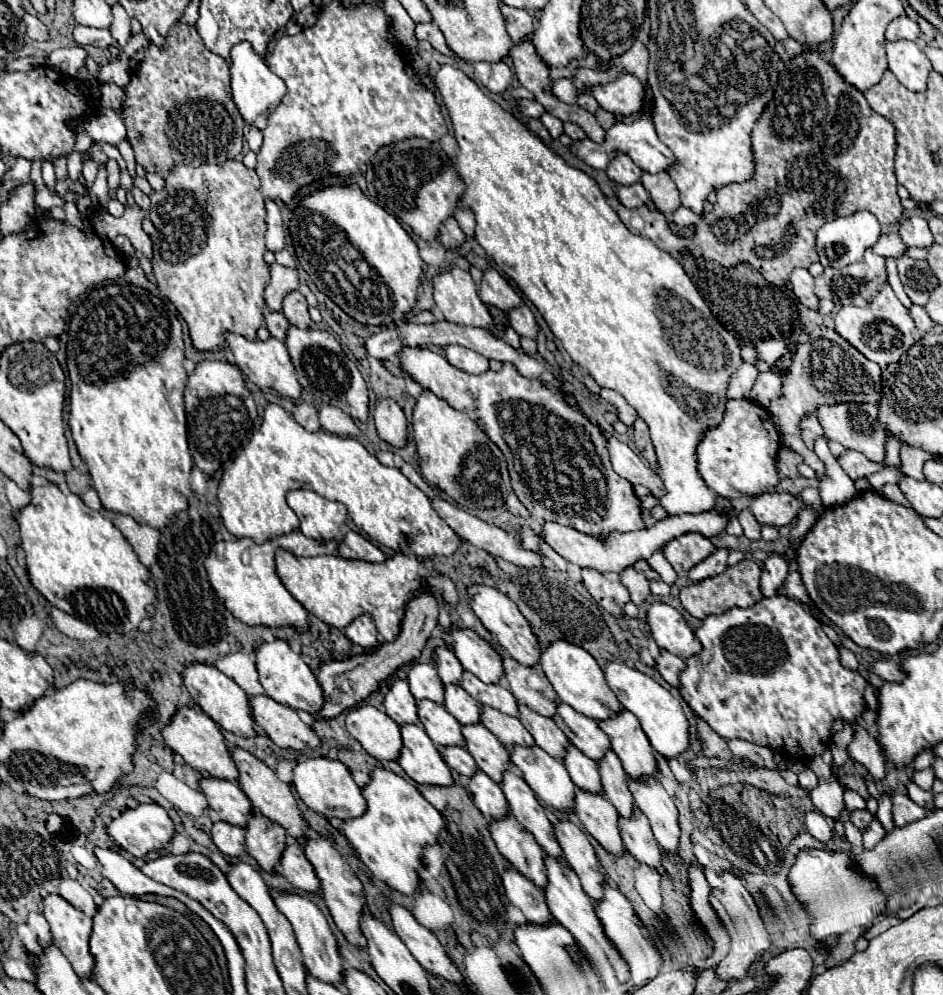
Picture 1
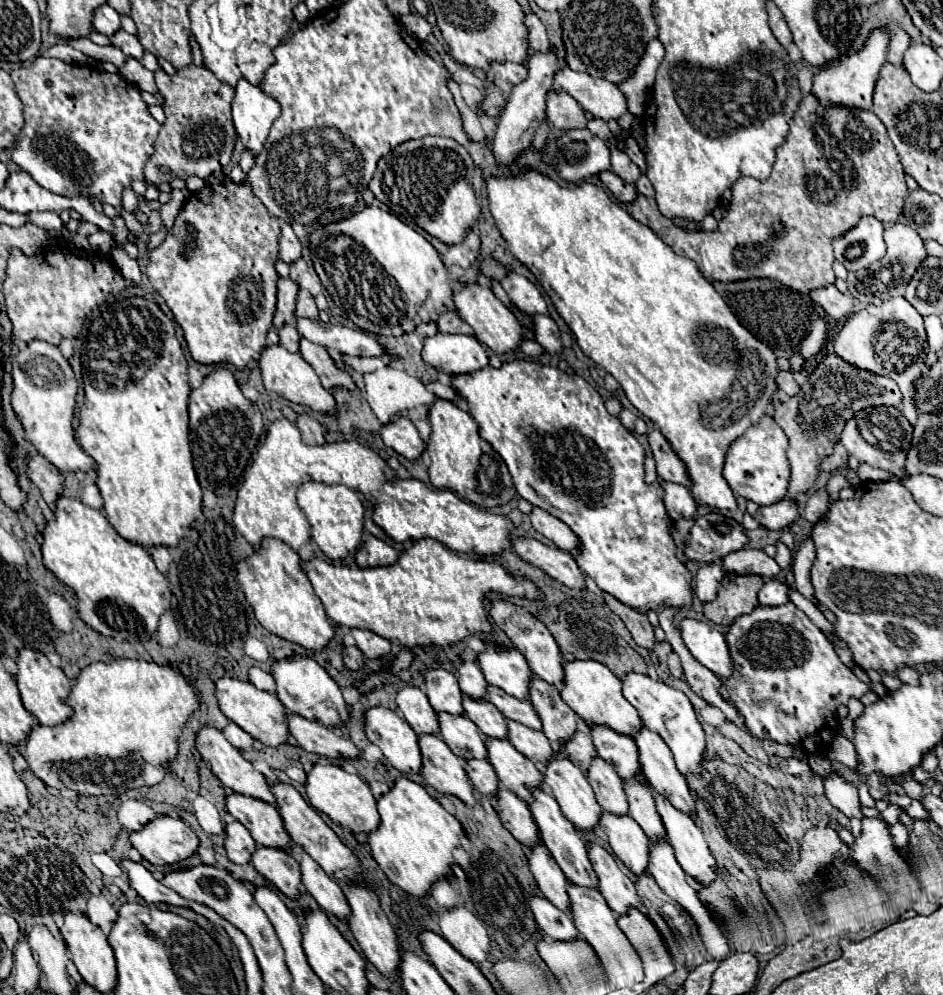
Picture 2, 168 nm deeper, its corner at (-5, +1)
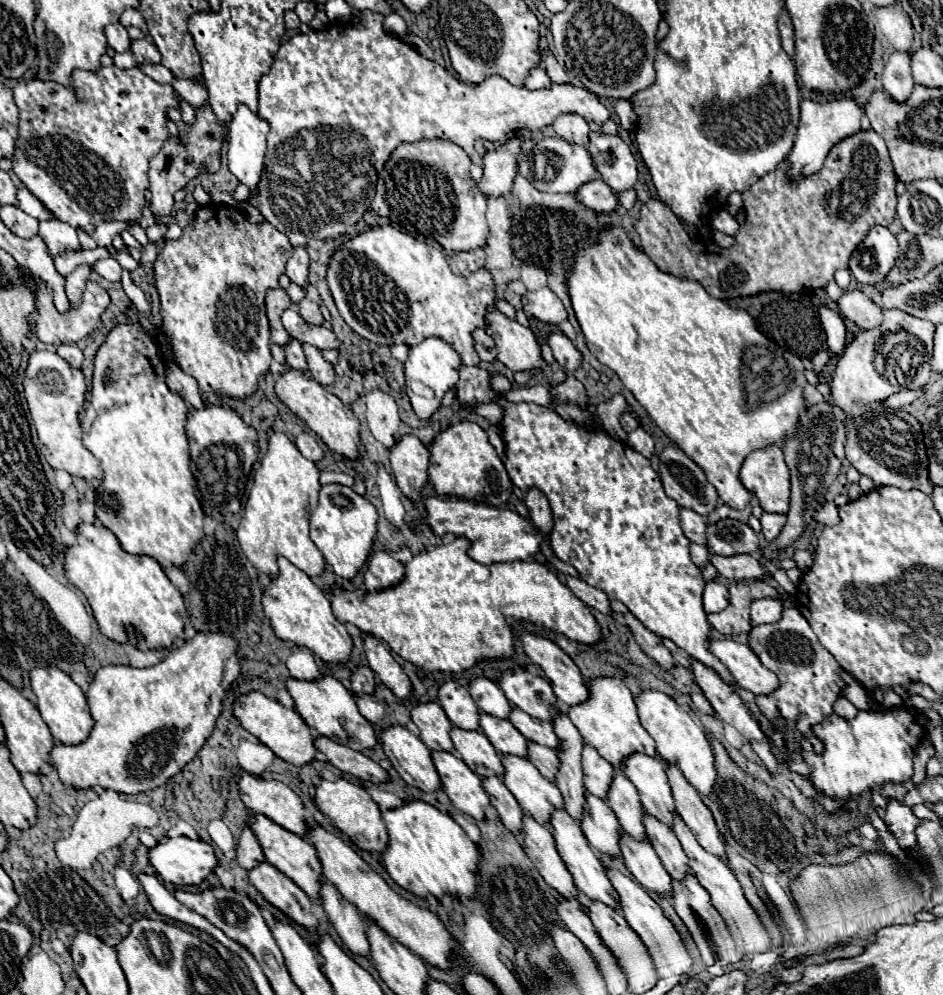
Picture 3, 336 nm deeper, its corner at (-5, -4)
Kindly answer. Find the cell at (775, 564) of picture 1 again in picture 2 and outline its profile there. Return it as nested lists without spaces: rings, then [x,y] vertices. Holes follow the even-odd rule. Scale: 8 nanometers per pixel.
[[[778,578],[768,580],[758,592],[760,606],[782,606],[788,602],[788,588]]]

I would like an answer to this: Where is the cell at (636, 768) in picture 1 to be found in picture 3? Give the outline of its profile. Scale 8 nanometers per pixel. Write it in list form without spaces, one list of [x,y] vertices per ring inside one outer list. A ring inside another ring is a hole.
[[[662,761],[662,763],[664,763],[664,771],[672,789],[676,813],[692,829],[696,841],[706,851],[714,853],[720,859],[726,859],[724,845],[722,845],[722,839],[720,839],[720,833],[718,833],[718,827],[714,823],[710,809],[702,803],[696,789],[692,789],[692,785],[686,781],[680,769],[676,769],[676,765],[668,765],[668,761]]]

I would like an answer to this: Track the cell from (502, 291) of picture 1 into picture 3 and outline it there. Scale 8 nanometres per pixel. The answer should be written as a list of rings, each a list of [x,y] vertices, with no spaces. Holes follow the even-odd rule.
[[[548,287],[528,291],[526,295],[522,295],[522,305],[528,315],[532,315],[544,323],[556,325],[568,317],[562,301]]]

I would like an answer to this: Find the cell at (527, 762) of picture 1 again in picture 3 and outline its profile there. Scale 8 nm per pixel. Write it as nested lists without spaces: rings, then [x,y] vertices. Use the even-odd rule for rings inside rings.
[[[584,793],[584,817],[580,819],[580,827],[588,843],[610,857],[620,857],[618,837],[620,837],[620,825],[612,809],[606,805],[606,801],[592,797],[592,793]]]

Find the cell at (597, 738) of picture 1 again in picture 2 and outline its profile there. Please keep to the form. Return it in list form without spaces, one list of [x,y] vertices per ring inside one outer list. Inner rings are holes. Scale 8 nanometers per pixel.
[[[590,728],[590,736],[598,748],[600,758],[610,762],[624,782],[638,776],[644,778],[642,766],[638,762],[638,746],[632,738],[620,736],[610,728]]]

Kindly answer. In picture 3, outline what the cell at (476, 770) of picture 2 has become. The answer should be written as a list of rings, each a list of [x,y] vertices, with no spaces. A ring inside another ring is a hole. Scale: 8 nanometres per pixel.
[[[496,775],[484,777],[482,785],[484,785],[484,791],[490,797],[492,807],[498,811],[504,827],[510,829],[512,833],[520,831],[520,827],[522,827],[522,815],[524,815],[522,807],[518,805],[518,801],[514,799],[514,795],[506,789],[506,785],[502,783],[502,779],[496,777]]]

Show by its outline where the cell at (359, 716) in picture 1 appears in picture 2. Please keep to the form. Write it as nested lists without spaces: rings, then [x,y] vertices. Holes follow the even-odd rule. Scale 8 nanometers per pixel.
[[[370,708],[366,712],[366,736],[398,772],[420,774],[422,754],[418,736],[400,714],[388,708]]]

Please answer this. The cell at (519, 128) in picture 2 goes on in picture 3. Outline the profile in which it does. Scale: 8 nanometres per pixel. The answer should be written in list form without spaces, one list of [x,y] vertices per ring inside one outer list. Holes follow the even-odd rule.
[[[516,131],[506,139],[506,143],[484,155],[484,175],[480,181],[480,191],[486,197],[508,195],[512,191],[512,181],[518,173],[518,161],[522,157],[522,139],[524,137]]]

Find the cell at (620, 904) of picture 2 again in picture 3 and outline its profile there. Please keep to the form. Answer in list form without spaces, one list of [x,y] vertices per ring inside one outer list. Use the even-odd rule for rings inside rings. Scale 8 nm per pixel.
[[[606,867],[606,875],[612,883],[612,887],[618,891],[620,895],[620,907],[622,907],[622,915],[624,919],[628,921],[628,925],[638,933],[638,937],[644,941],[652,961],[654,961],[654,967],[656,967],[656,973],[658,977],[670,977],[670,975],[684,975],[684,973],[690,973],[692,969],[692,959],[686,951],[686,947],[682,945],[680,941],[680,935],[678,931],[674,929],[674,925],[664,917],[662,909],[650,899],[650,895],[632,879],[628,879],[626,875],[622,875],[618,869],[612,869],[612,867]]]

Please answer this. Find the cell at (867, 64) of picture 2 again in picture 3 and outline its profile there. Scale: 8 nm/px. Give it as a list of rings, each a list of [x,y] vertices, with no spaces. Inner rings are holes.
[[[844,93],[832,95],[826,101],[802,99],[800,125],[798,125],[794,147],[792,147],[792,151],[788,155],[788,161],[792,165],[790,173],[794,177],[816,173],[822,167],[824,157],[832,149],[832,145],[836,145],[840,139],[850,137],[850,135],[854,135],[854,133],[860,131],[860,119],[862,119],[862,115],[864,115],[864,107],[860,103],[856,103],[854,97],[848,97]]]

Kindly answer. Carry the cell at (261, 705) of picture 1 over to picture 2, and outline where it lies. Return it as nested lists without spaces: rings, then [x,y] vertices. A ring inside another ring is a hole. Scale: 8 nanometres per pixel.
[[[288,714],[288,728],[290,736],[302,746],[306,752],[314,752],[326,758],[360,758],[360,750],[346,738],[338,736],[336,732],[324,728],[318,722],[304,720],[302,716]]]

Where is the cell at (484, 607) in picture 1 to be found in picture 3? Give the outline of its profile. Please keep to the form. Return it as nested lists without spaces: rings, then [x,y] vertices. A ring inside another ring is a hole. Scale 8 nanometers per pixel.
[[[526,629],[520,631],[520,641],[526,655],[550,681],[554,695],[564,707],[572,707],[586,701],[588,689],[578,667],[556,643]]]

